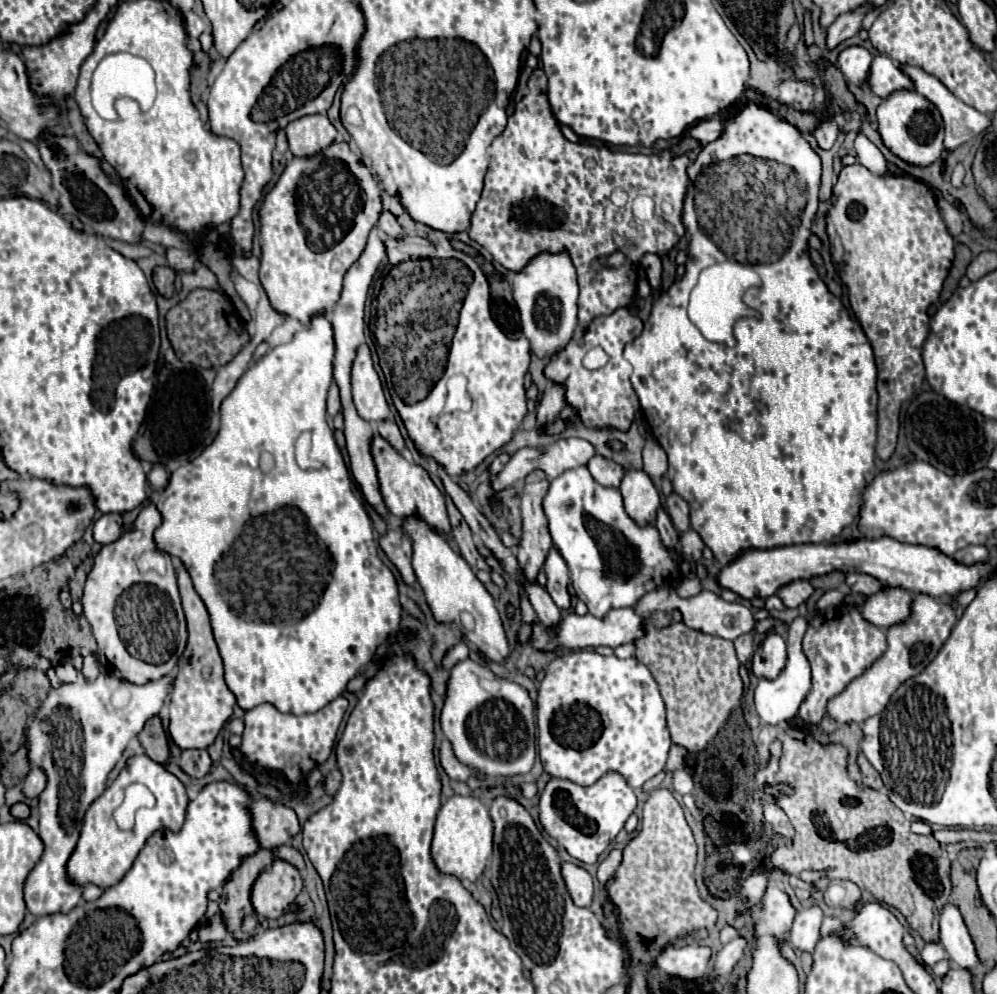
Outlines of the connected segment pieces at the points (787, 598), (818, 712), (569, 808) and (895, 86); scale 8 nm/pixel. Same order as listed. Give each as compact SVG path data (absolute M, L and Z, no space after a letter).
M794 580L794 582L780 586L776 594L780 596L780 600L784 602L786 608L796 608L796 606L804 604L812 592L814 592L814 588L810 586L808 580Z
M842 604L834 610L818 612L804 634L802 650L812 668L812 688L798 708L798 718L804 724L818 724L826 712L830 698L840 694L856 676L872 666L886 650L886 634L882 628L866 622L856 606Z
M608 772L592 786L578 786L570 780L552 778L540 794L540 822L546 832L568 850L568 854L584 864L594 864L608 848L610 840L624 828L628 816L636 810L634 790L618 776Z
M876 54L872 58L870 74L868 74L864 86L880 98L886 98L886 96L890 96L890 92L896 92L902 88L912 88L910 78L906 74L902 74L898 70L898 66L884 54Z

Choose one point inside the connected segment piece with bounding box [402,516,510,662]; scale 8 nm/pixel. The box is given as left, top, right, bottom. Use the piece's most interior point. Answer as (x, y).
(450, 586)

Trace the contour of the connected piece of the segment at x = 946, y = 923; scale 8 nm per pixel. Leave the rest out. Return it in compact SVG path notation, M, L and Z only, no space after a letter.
M948 902L940 912L940 942L946 948L948 958L960 966L974 970L978 966L978 956L968 928L962 920L960 910Z

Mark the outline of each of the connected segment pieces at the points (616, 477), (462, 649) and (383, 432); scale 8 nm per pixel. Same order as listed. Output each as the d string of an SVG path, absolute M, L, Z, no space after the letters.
M590 460L588 470L598 484L610 486L610 488L618 488L622 482L622 476L626 472L624 466L614 460Z
M462 640L462 642L458 642L454 648L450 648L450 650L444 654L444 658L442 658L442 668L450 670L454 664L458 664L458 662L462 662L462 660L466 660L466 658L468 658L468 644L466 644L466 640Z
M380 422L380 424L378 424L378 434L380 434L388 444L392 444L398 452L404 450L404 438L402 438L402 434L400 434L400 430L398 430L398 426L396 426L394 422Z

